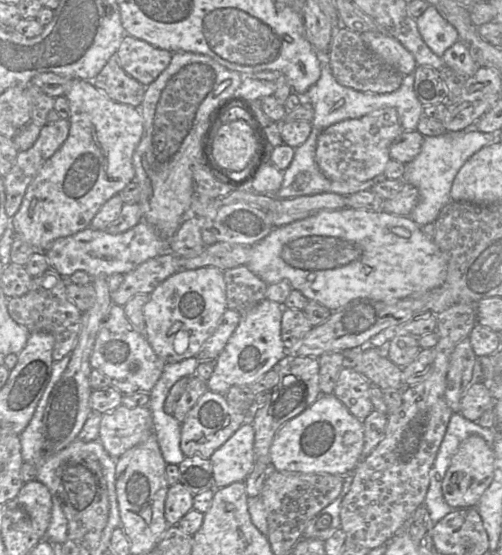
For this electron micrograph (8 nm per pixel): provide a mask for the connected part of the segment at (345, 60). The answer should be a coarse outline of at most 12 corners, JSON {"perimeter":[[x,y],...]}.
{"perimeter":[[333,24],[328,62],[336,81],[374,93],[403,75],[359,33]]}

